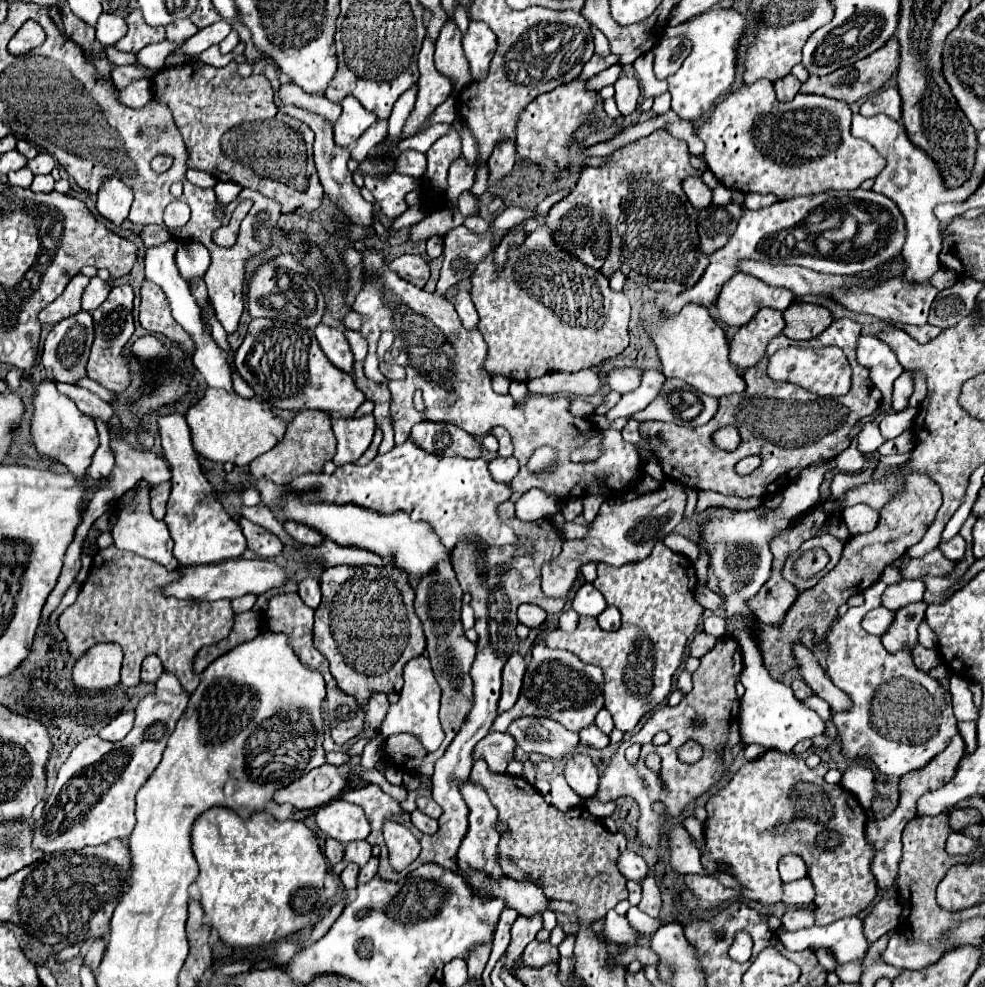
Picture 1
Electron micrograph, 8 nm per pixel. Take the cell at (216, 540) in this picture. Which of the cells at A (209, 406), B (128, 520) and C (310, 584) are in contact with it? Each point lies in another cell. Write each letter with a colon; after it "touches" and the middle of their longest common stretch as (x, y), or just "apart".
A: touches (191, 437)
B: touches (173, 543)
C: apart

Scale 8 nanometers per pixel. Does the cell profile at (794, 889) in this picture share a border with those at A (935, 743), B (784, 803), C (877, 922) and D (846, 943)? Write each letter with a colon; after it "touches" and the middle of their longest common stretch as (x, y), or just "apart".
A: apart
B: touches (813, 888)
C: apart
D: apart

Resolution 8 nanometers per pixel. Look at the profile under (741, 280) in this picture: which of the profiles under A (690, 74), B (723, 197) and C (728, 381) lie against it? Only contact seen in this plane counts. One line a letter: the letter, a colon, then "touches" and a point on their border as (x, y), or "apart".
A: apart
B: apart
C: touches (715, 318)

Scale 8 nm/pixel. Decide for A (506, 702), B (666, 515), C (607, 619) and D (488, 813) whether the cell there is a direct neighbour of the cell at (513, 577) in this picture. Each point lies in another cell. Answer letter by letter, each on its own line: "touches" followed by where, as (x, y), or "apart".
A: touches (501, 682)
B: touches (540, 574)
C: apart
D: touches (467, 818)

